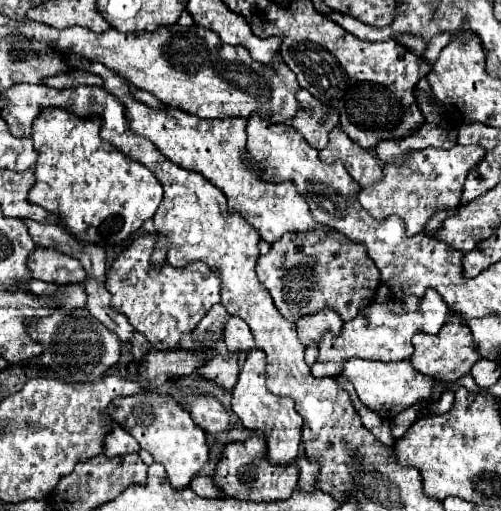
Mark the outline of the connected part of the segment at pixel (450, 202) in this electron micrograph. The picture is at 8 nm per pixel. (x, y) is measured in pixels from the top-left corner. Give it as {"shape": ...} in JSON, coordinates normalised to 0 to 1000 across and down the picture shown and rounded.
{"shape":[[[906,284],[902,292],[850,288],[846,295],[822,299],[806,323],[766,323],[766,350],[719,370],[719,401],[754,432],[794,421],[810,436],[810,456],[830,460],[846,452],[850,432],[878,409],[910,409],[922,386],[922,362],[934,335],[966,307],[966,292],[954,284]]]}

